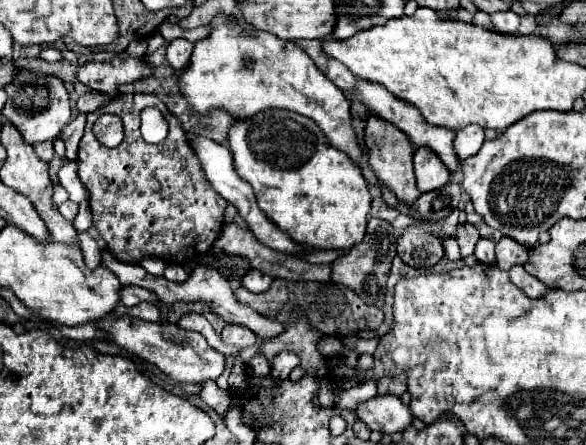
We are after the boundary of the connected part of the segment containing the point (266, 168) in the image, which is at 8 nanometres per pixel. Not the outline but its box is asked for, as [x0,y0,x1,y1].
[229,110,371,250]

